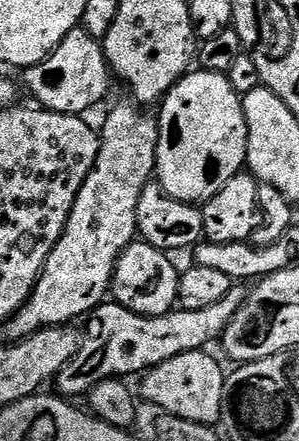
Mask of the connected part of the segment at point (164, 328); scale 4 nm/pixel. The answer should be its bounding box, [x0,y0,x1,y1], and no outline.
[55,287,247,399]

